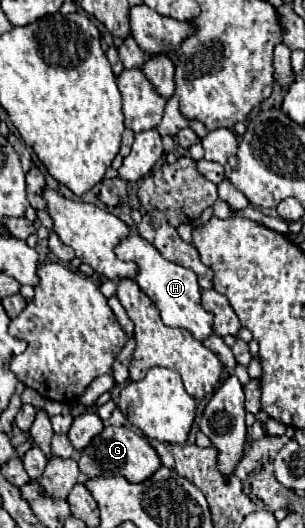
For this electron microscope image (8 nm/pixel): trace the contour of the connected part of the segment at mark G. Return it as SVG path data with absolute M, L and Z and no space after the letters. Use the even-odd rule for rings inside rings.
M104 427L104 431L94 437L94 441L82 451L82 457L78 461L80 471L86 477L96 475L124 475L130 483L142 483L146 477L150 477L162 463L156 451L150 447L150 443L138 435L134 429L128 427Z

